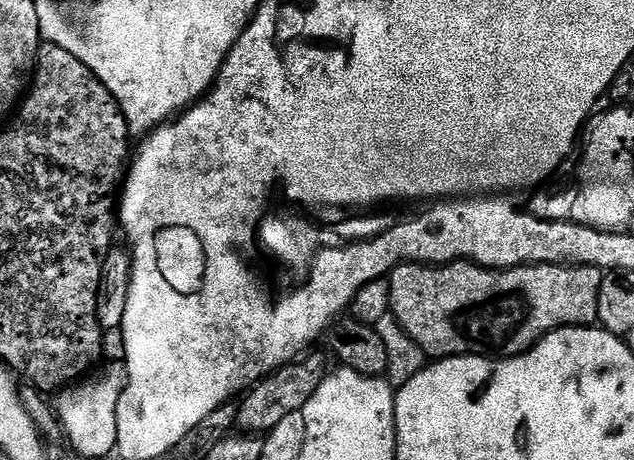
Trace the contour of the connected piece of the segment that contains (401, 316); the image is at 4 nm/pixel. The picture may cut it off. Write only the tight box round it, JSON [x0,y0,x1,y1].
[389,261,605,358]

